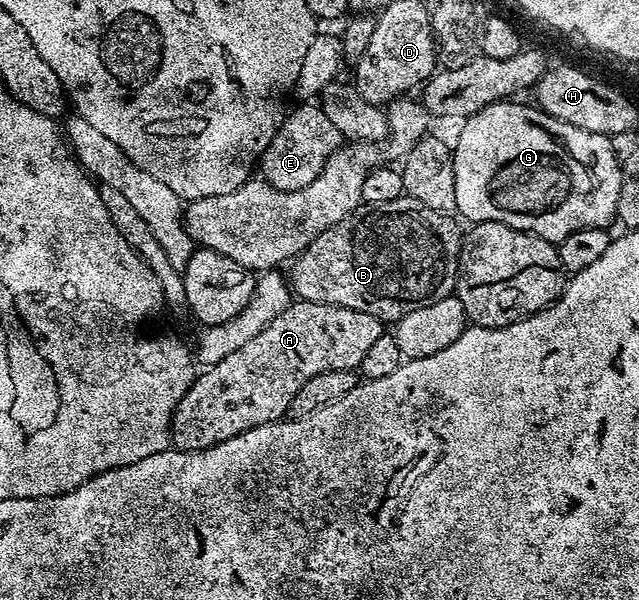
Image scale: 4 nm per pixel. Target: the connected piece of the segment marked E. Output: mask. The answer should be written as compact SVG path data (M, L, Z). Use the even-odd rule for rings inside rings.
M303 102L291 113L282 117L276 127L275 136L269 142L262 156L257 161L257 168L262 179L277 190L301 190L321 174L325 162L335 151L341 137L338 130L325 118L323 109L315 102Z

